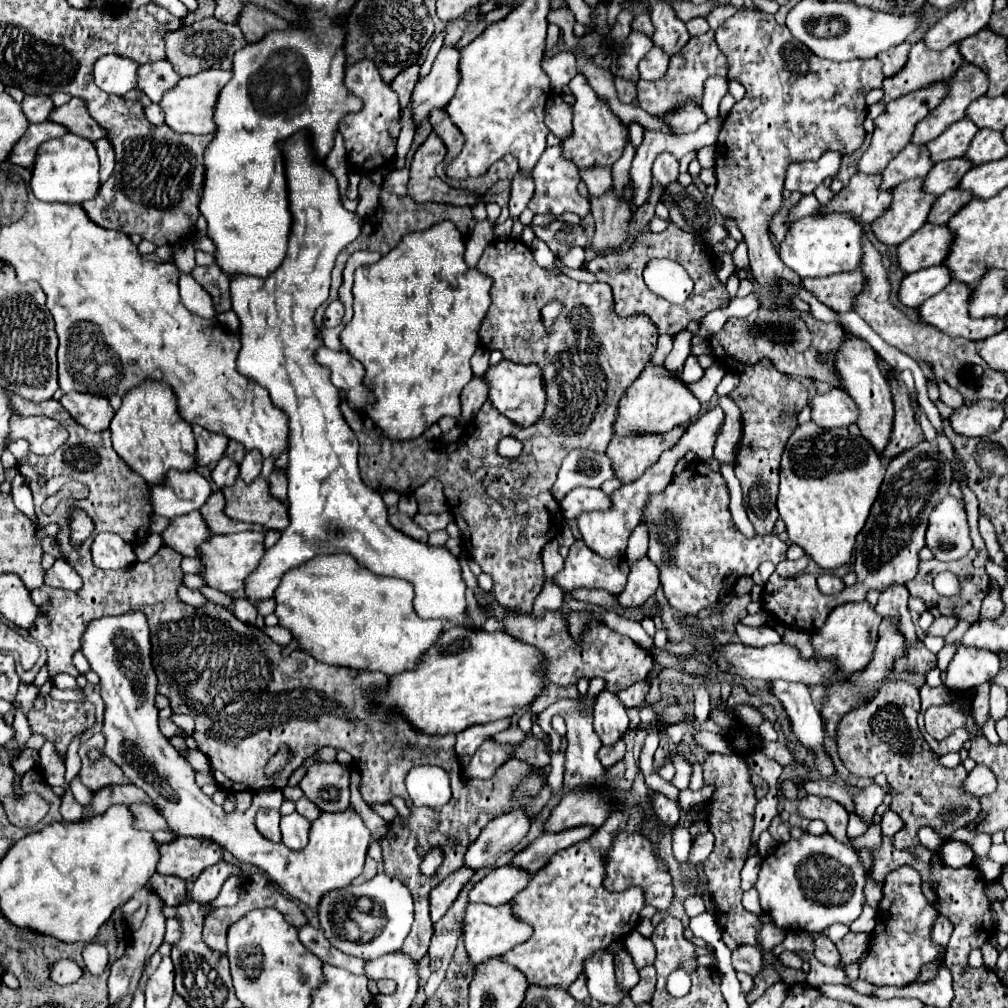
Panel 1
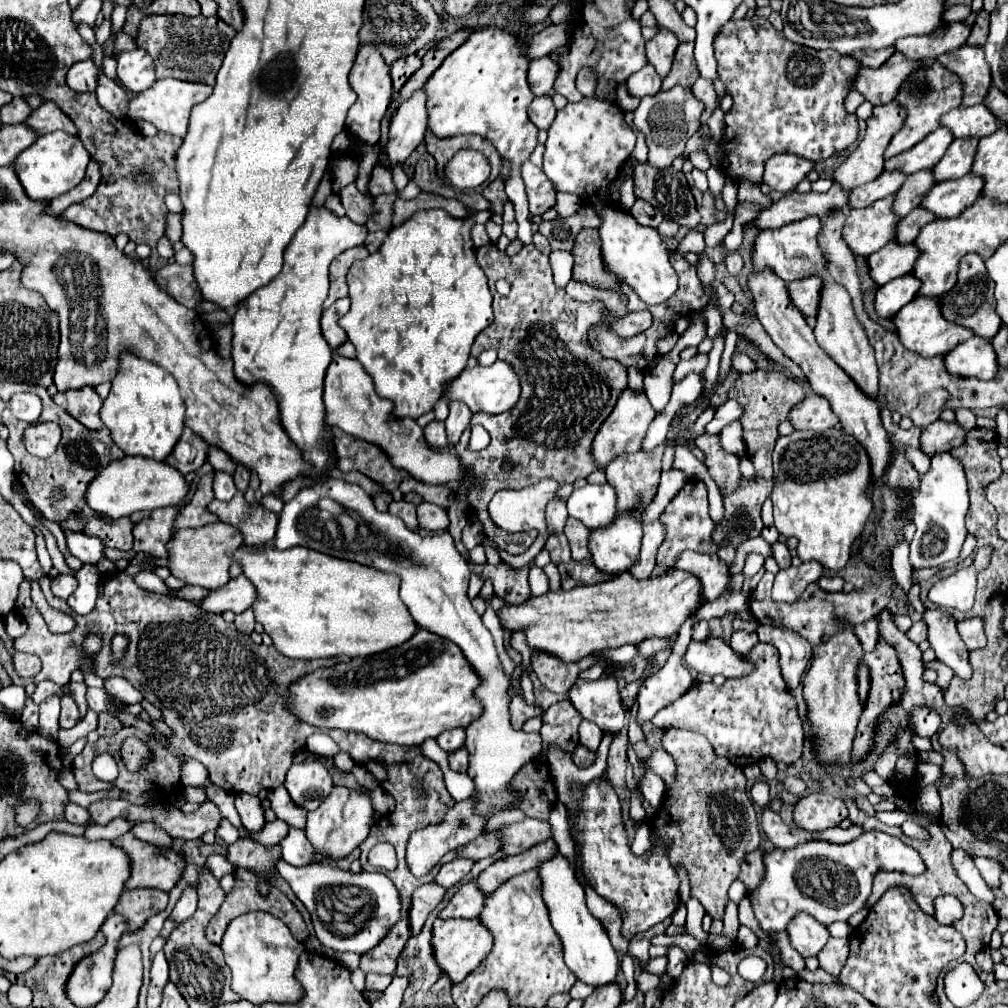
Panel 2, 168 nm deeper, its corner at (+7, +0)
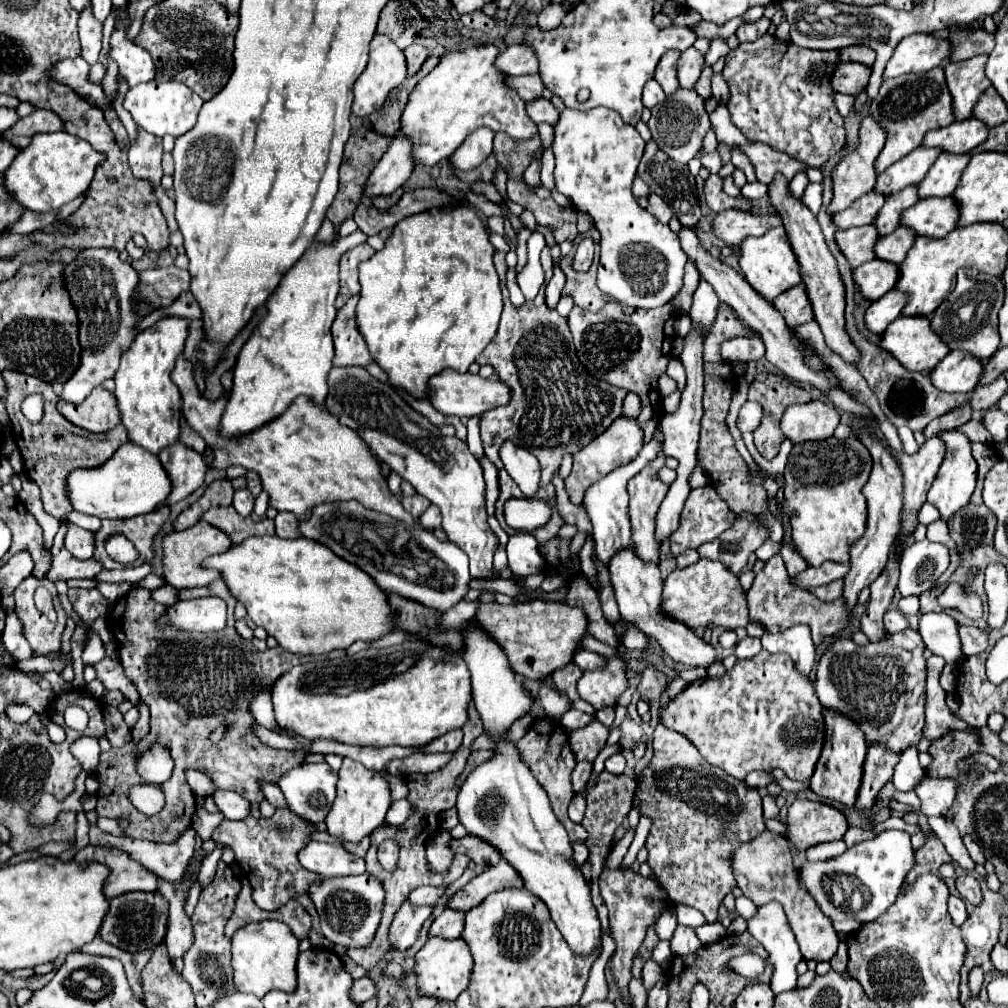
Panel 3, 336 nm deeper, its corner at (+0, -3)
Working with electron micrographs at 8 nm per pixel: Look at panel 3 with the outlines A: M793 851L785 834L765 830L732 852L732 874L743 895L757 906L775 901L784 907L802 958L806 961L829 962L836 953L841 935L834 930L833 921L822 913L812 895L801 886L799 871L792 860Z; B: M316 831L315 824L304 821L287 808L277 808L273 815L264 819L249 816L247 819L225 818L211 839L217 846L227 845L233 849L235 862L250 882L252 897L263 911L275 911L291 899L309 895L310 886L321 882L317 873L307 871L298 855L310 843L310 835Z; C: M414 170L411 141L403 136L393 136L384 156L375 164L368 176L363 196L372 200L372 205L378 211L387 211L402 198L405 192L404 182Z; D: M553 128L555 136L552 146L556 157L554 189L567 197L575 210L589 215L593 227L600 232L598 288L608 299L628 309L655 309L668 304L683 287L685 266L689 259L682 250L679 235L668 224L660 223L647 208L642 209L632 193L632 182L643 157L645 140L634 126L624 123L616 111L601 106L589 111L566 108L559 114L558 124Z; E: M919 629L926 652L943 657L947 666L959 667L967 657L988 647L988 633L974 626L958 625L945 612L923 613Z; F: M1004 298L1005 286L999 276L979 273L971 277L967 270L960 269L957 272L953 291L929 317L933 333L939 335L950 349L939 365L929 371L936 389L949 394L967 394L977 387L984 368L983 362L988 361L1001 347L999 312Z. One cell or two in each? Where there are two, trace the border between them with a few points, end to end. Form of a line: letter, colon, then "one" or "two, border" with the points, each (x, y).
A: one
B: one
C: two, border (402, 188), (399, 187), (390, 194), (377, 196), (372, 200)
D: one
E: two, border (959, 625), (957, 627), (957, 635), (961, 652), (965, 657)
F: two, border (950, 350), (966, 350), (982, 362)

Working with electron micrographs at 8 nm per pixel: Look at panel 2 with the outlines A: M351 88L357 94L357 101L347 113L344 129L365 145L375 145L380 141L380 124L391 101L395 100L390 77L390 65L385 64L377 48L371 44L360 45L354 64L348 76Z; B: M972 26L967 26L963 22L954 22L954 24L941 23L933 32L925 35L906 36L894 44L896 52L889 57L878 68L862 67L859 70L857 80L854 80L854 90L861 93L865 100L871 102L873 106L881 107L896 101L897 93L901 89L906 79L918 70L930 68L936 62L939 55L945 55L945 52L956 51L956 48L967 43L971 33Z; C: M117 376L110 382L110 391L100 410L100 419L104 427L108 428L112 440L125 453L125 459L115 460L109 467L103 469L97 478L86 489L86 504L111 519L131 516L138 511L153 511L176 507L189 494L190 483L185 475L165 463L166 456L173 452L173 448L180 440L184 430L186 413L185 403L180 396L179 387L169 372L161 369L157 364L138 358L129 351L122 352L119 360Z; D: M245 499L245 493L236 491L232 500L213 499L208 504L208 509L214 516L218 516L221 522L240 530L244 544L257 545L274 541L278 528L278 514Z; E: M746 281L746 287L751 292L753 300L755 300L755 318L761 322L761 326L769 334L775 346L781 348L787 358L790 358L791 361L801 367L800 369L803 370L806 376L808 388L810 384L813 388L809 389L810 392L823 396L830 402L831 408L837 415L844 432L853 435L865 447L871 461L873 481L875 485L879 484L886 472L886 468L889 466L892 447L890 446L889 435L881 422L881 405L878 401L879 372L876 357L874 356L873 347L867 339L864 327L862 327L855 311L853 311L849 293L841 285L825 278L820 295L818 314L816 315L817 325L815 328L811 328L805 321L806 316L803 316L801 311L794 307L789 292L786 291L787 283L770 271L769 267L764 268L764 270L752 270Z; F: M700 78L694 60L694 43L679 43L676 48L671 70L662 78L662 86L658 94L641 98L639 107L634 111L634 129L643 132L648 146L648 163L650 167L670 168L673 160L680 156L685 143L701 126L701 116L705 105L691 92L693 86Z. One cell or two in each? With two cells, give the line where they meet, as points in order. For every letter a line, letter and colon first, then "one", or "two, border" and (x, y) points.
A: one
B: two, border (896, 51), (900, 51), (907, 58), (914, 61), (918, 61), (921, 58), (935, 59)
C: two, border (126, 455), (143, 455), (163, 461)
D: one
E: two, border (814, 328), (813, 334), (816, 343), (866, 395), (877, 399)
F: two, border (689, 87), (677, 84), (660, 91)

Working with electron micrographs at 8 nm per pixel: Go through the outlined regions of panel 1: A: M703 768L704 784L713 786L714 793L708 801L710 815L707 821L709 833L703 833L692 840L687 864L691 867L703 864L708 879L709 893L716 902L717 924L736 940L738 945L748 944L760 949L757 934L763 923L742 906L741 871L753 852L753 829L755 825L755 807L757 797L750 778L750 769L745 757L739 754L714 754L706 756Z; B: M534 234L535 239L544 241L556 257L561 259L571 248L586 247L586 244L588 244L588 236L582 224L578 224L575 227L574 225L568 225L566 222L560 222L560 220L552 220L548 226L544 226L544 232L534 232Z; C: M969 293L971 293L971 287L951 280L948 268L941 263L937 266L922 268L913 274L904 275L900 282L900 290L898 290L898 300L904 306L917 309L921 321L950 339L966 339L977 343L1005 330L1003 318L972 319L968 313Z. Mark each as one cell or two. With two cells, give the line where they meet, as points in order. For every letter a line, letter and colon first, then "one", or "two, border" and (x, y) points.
A: two, border (709, 833), (713, 836), (714, 840), (711, 852), (702, 861), (703, 863)
B: one
C: two, border (951, 280), (942, 289), (928, 297), (917, 309)

